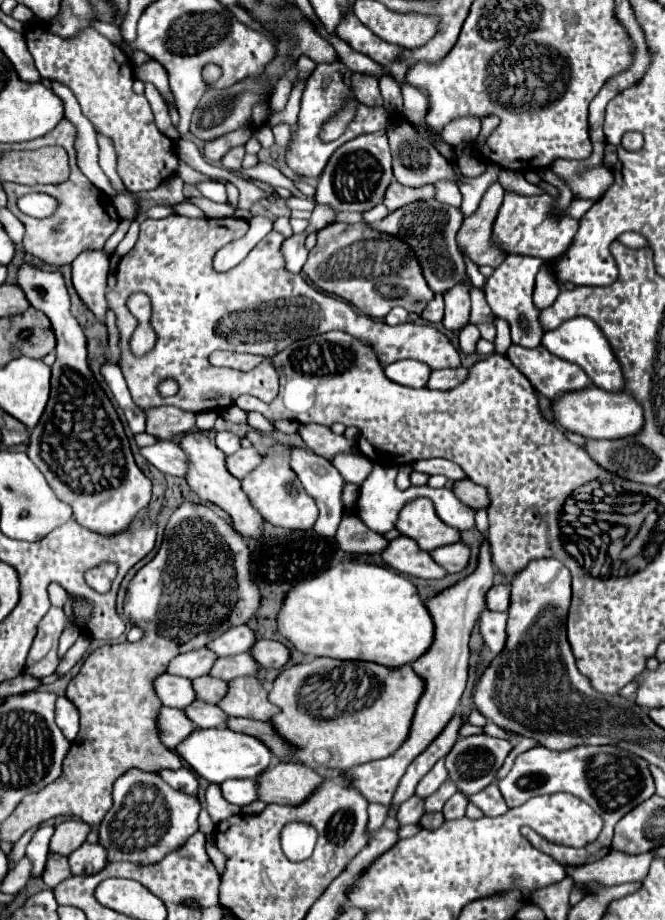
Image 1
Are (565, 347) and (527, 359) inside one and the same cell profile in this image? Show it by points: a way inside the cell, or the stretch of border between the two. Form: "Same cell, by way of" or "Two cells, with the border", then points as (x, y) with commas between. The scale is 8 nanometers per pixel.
Two cells, with the border (541, 345), (554, 354), (554, 356), (578, 364), (588, 375), (588, 378), (590, 378), (592, 385)

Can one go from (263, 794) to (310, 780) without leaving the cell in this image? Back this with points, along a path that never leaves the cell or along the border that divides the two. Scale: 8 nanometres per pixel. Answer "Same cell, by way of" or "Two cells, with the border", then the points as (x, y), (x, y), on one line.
Same cell, by way of (287, 789)

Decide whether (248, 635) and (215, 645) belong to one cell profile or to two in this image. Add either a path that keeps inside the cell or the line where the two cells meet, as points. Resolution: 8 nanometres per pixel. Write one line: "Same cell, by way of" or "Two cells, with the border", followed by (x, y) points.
Same cell, by way of (224, 649)

